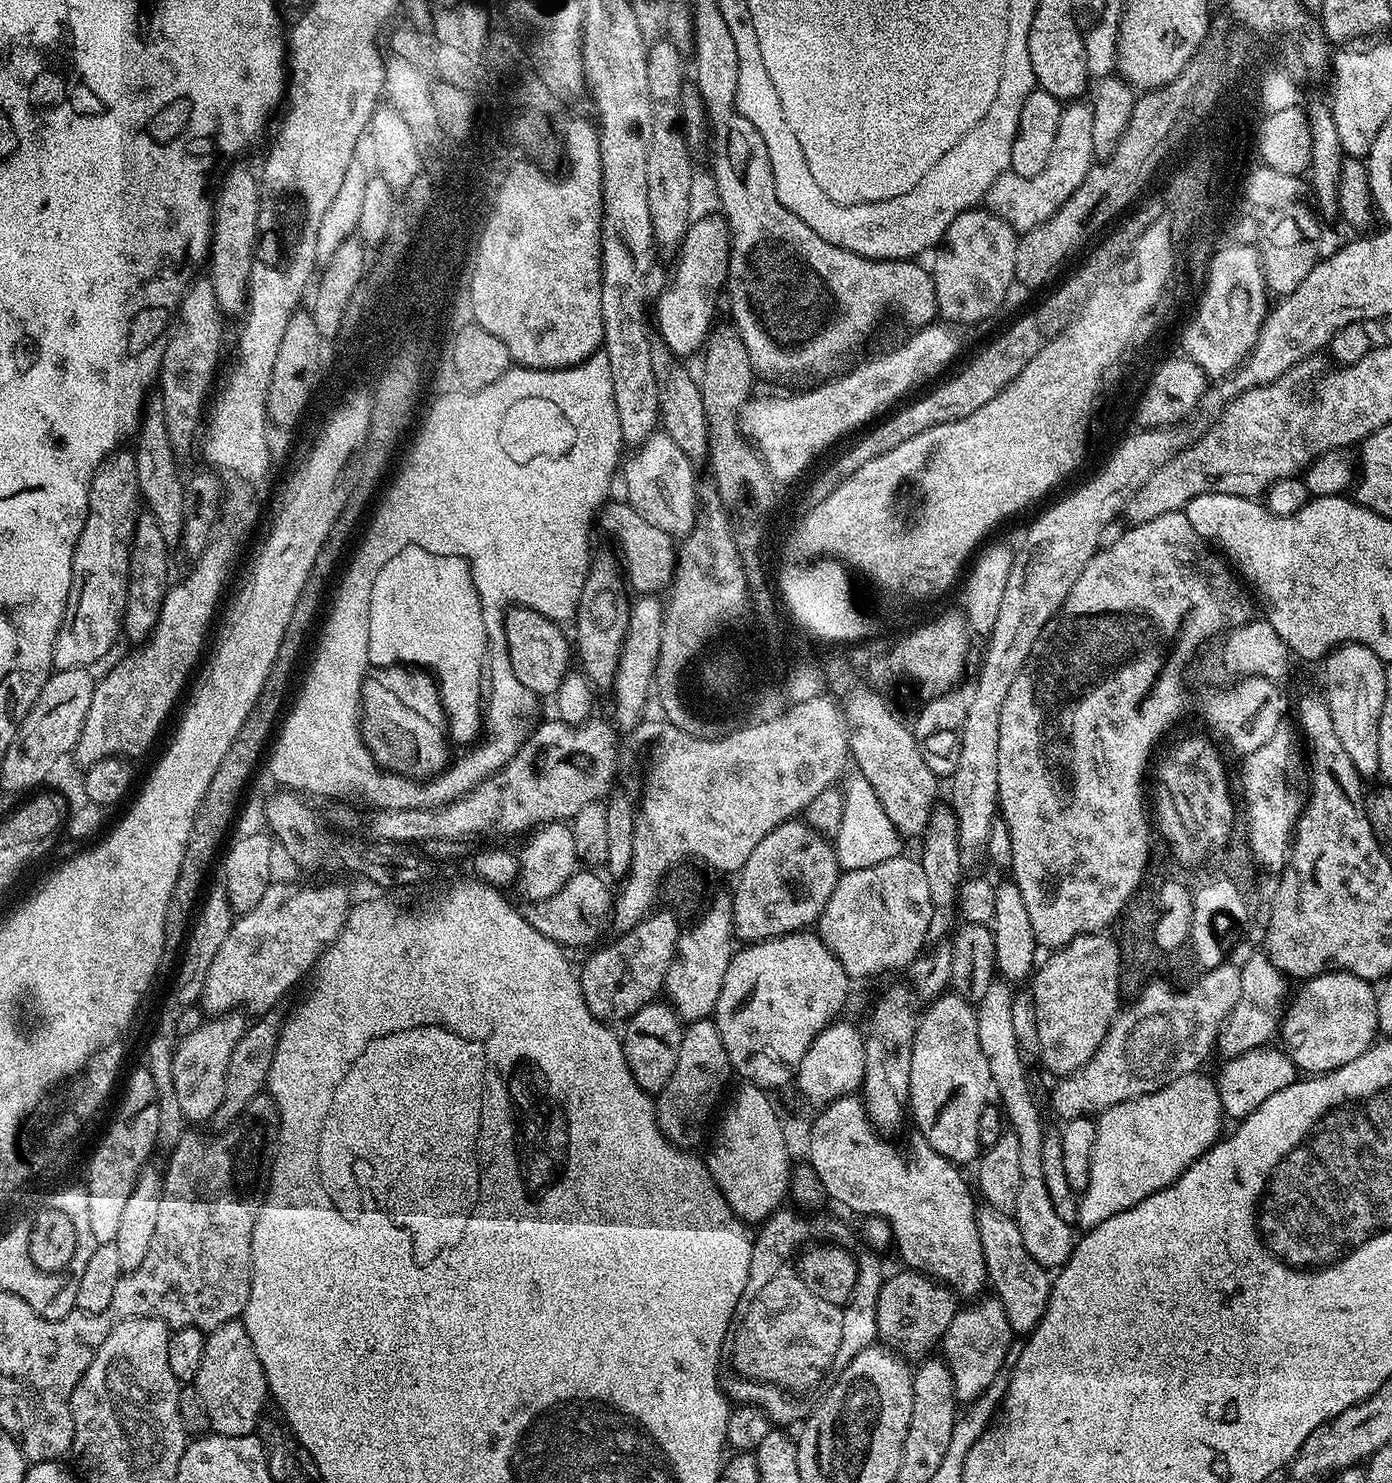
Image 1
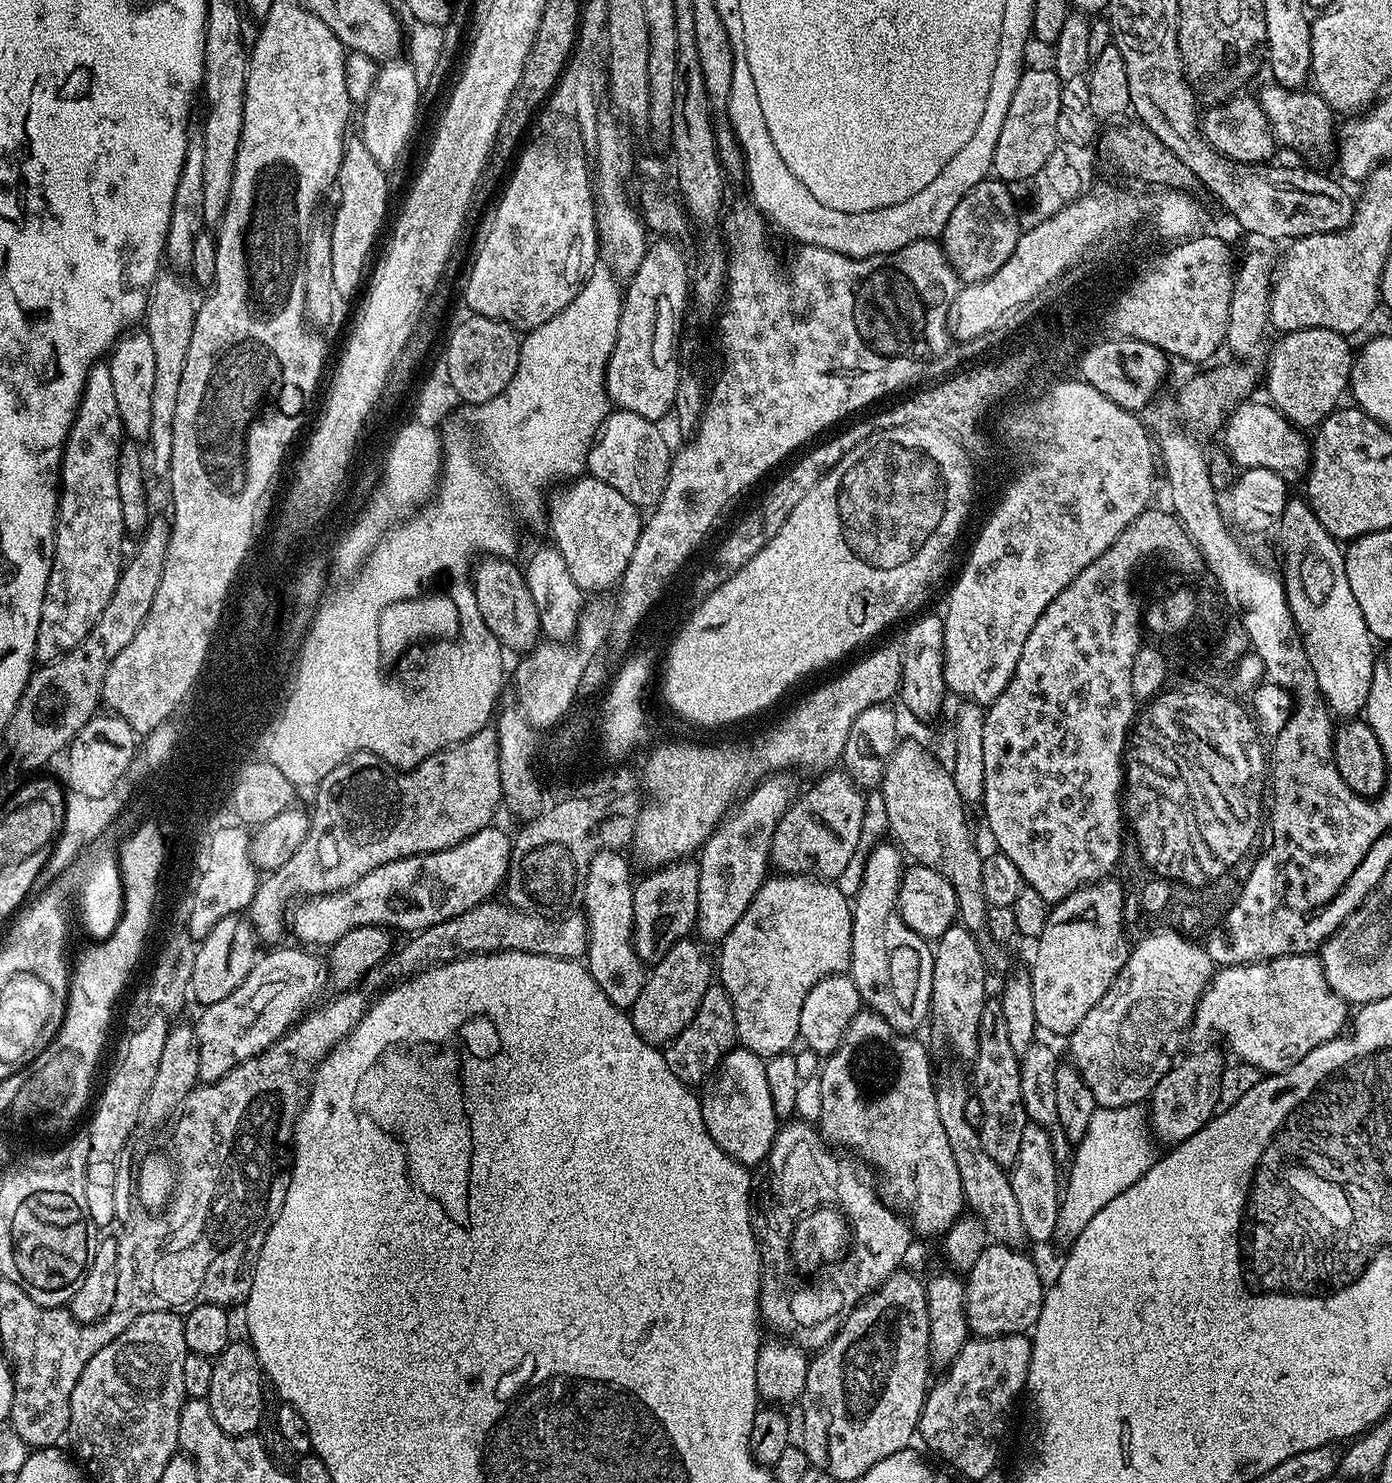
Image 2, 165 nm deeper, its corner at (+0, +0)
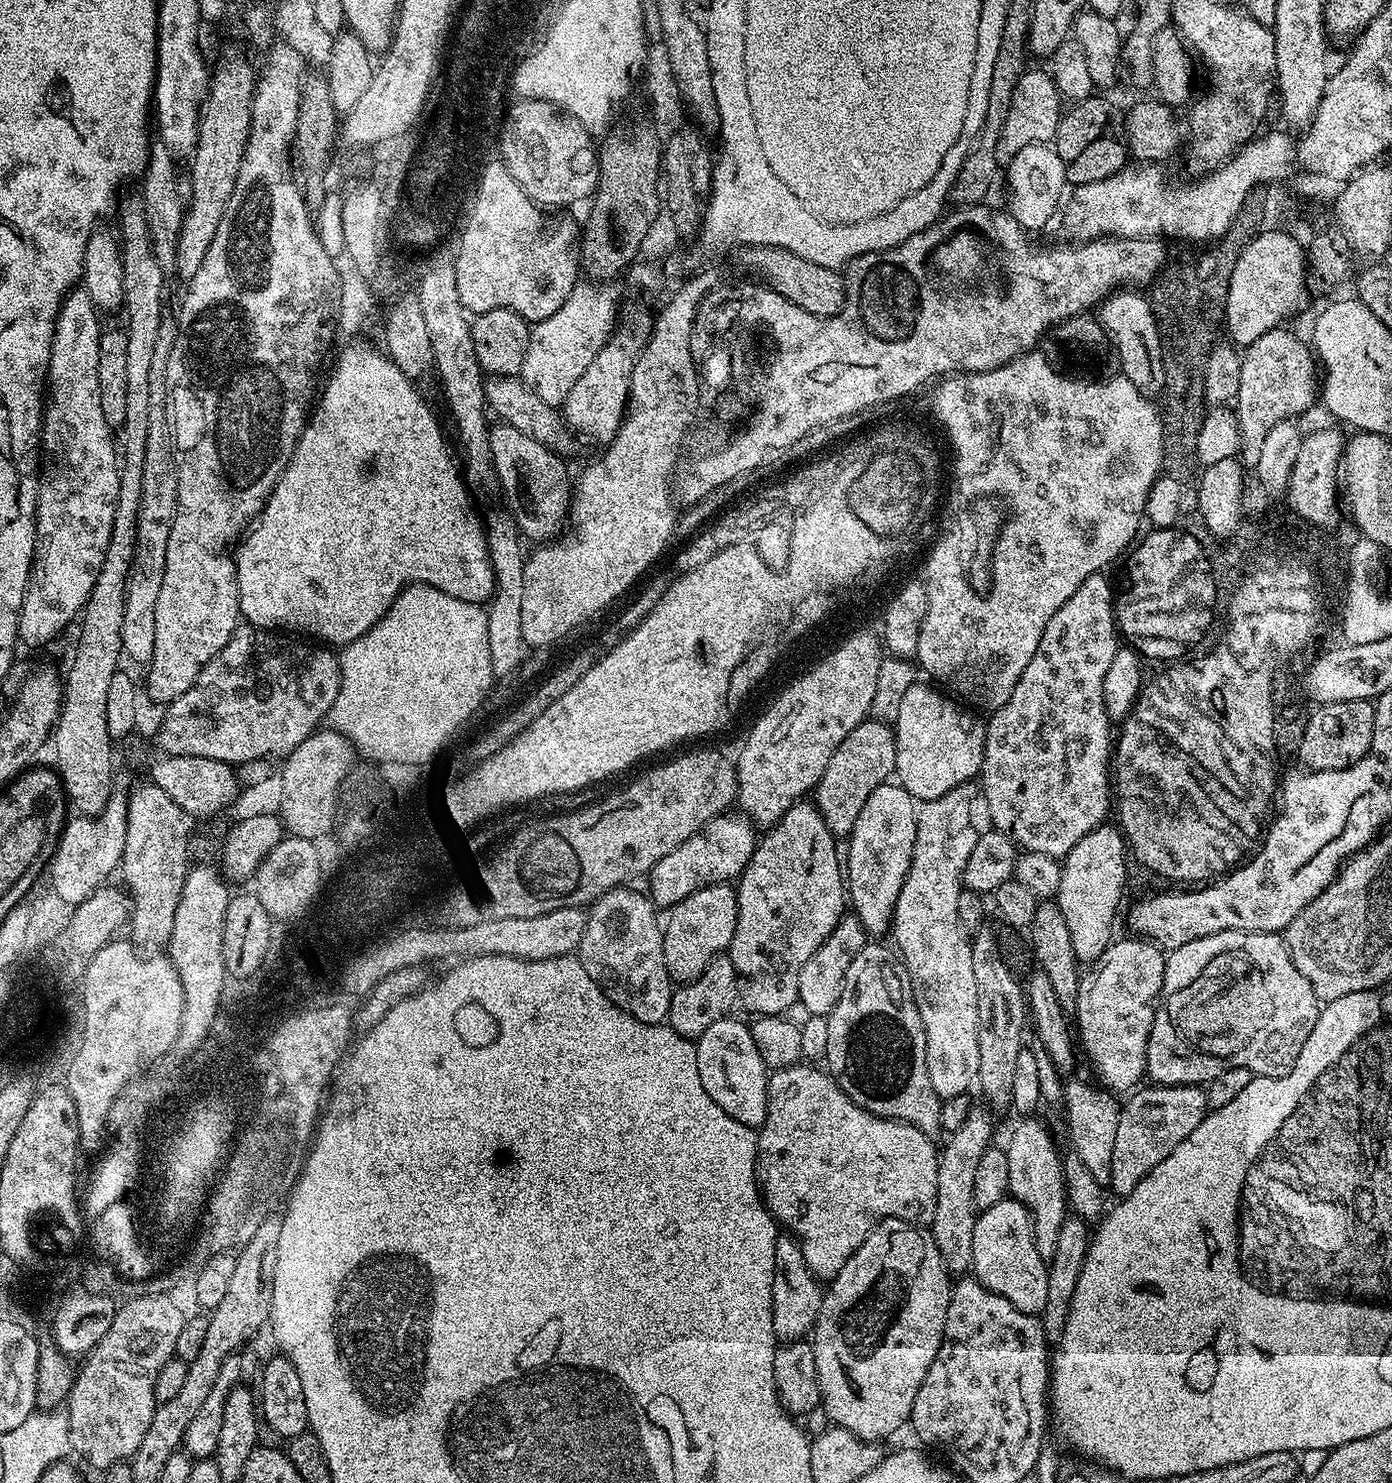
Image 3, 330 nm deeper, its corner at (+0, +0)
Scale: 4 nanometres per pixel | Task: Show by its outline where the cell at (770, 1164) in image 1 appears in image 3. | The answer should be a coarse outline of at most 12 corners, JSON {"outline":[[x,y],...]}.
{"outline":[[749,1025],[695,1041],[698,1078],[730,1118],[759,1129],[770,1069]]}

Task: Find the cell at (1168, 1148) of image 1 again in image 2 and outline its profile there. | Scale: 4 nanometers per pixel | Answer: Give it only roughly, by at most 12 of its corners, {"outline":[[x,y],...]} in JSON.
{"outline":[[1140,1104],[1097,1107],[1066,1172],[1053,1241],[1069,1247],[1156,1163]]}

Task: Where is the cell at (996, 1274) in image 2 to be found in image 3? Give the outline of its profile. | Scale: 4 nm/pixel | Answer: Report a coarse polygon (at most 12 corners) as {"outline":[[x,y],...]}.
{"outline":[[1006,1198],[977,1215],[971,1271],[1018,1310],[1044,1311],[1032,1216]]}

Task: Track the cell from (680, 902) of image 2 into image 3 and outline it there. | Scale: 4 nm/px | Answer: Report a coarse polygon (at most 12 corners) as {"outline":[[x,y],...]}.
{"outline":[[743,814],[714,817],[647,873],[657,909],[735,881],[757,846]]}

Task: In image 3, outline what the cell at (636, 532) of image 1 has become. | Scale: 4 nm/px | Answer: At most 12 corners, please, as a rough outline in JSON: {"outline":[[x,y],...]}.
{"outline":[[501,423],[495,483],[525,537],[548,542],[570,516],[561,457]]}

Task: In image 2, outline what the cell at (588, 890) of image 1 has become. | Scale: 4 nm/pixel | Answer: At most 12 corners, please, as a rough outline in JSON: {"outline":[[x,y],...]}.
{"outline":[[488,825],[384,863],[288,916],[324,948],[362,925],[415,934],[491,899],[512,840]]}

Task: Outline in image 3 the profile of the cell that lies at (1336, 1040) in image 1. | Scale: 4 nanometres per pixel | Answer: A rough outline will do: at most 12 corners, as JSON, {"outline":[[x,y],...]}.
{"outline":[[1283,935],[1178,946],[1153,1085],[1285,1076],[1321,1007]]}

